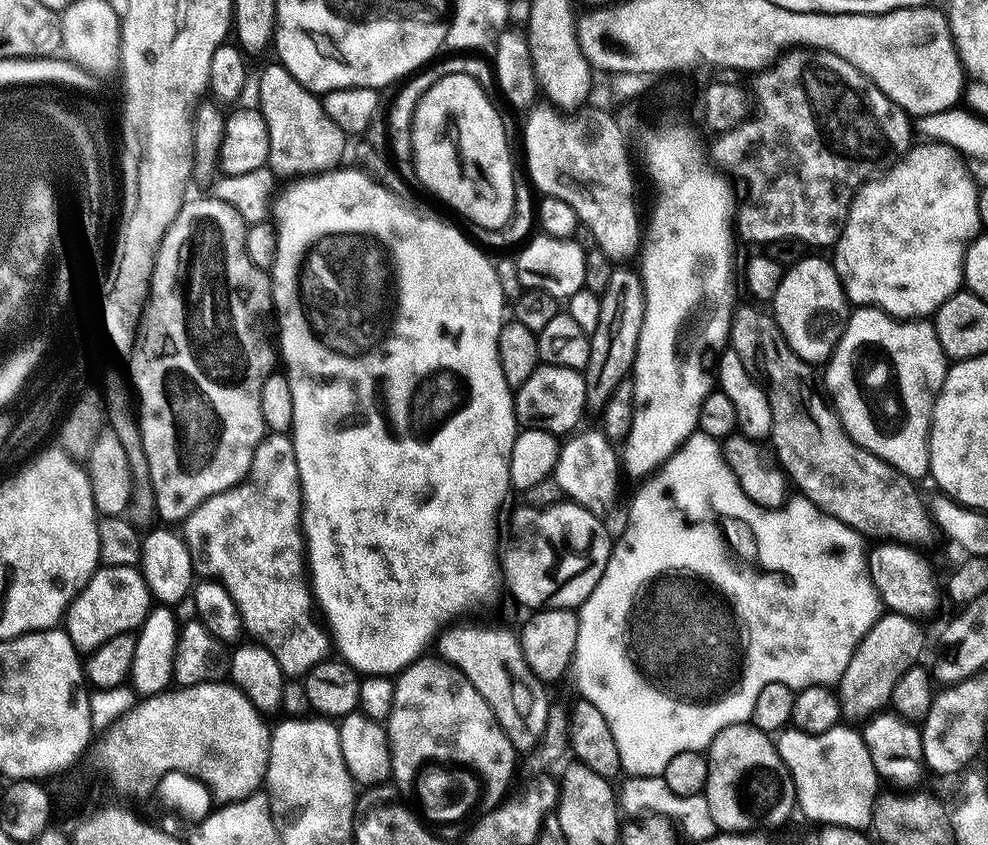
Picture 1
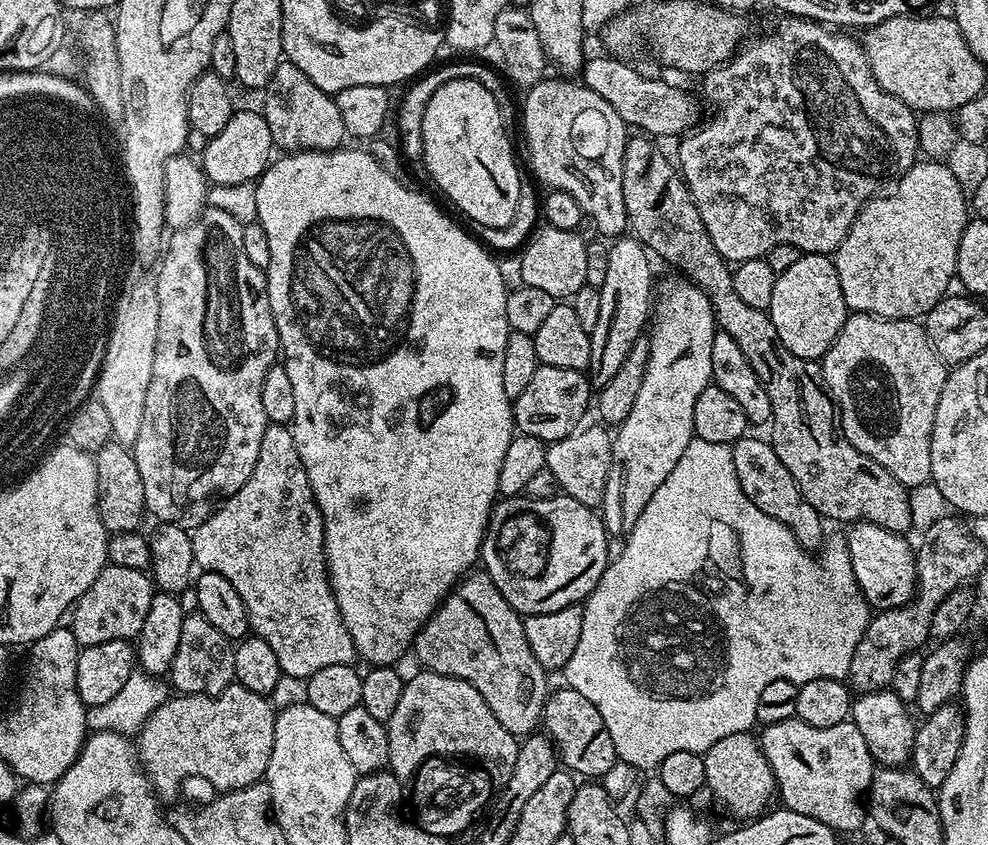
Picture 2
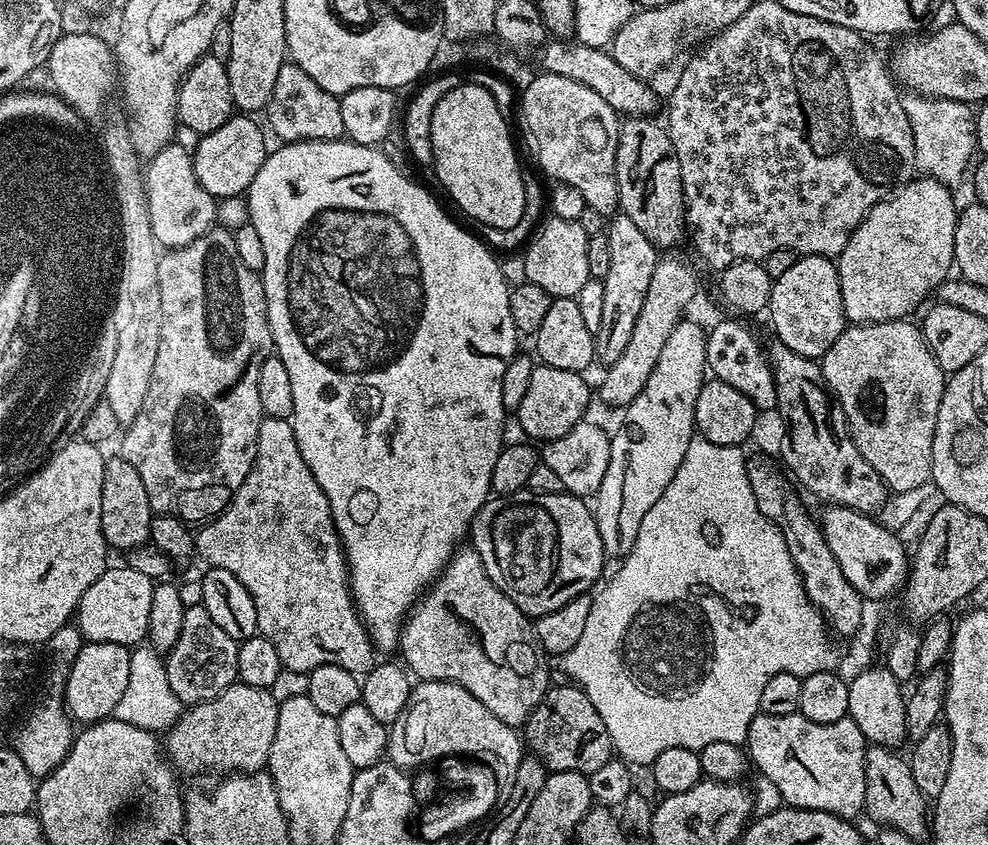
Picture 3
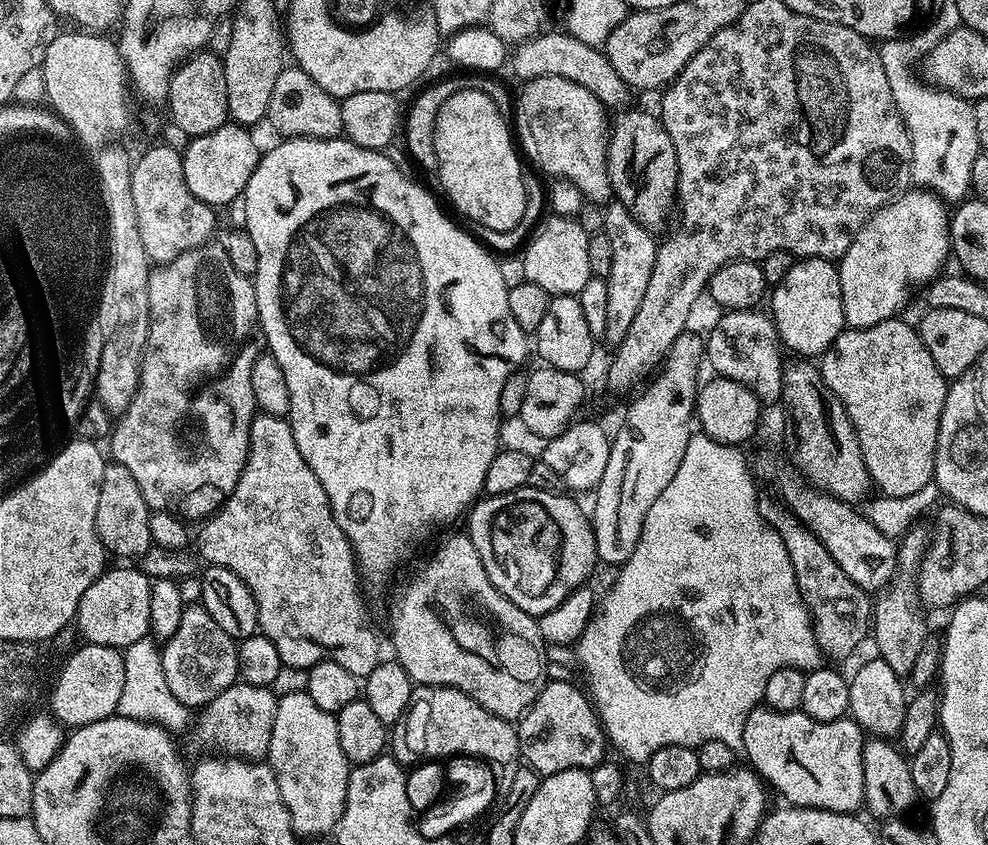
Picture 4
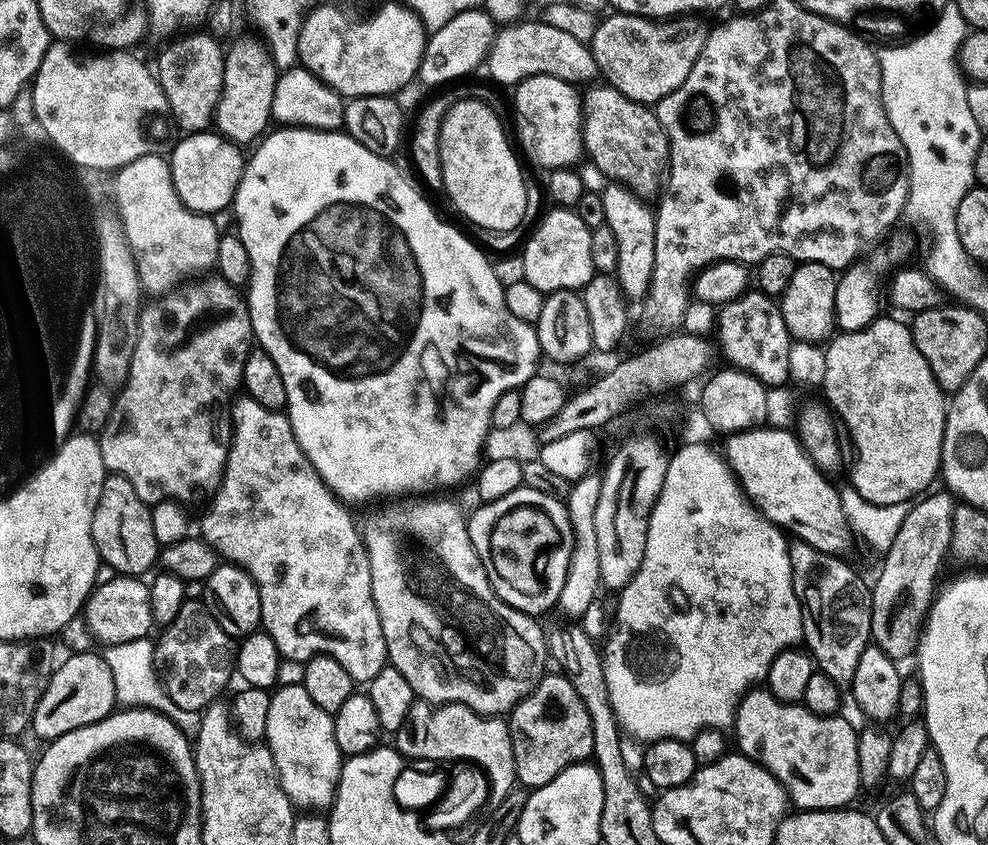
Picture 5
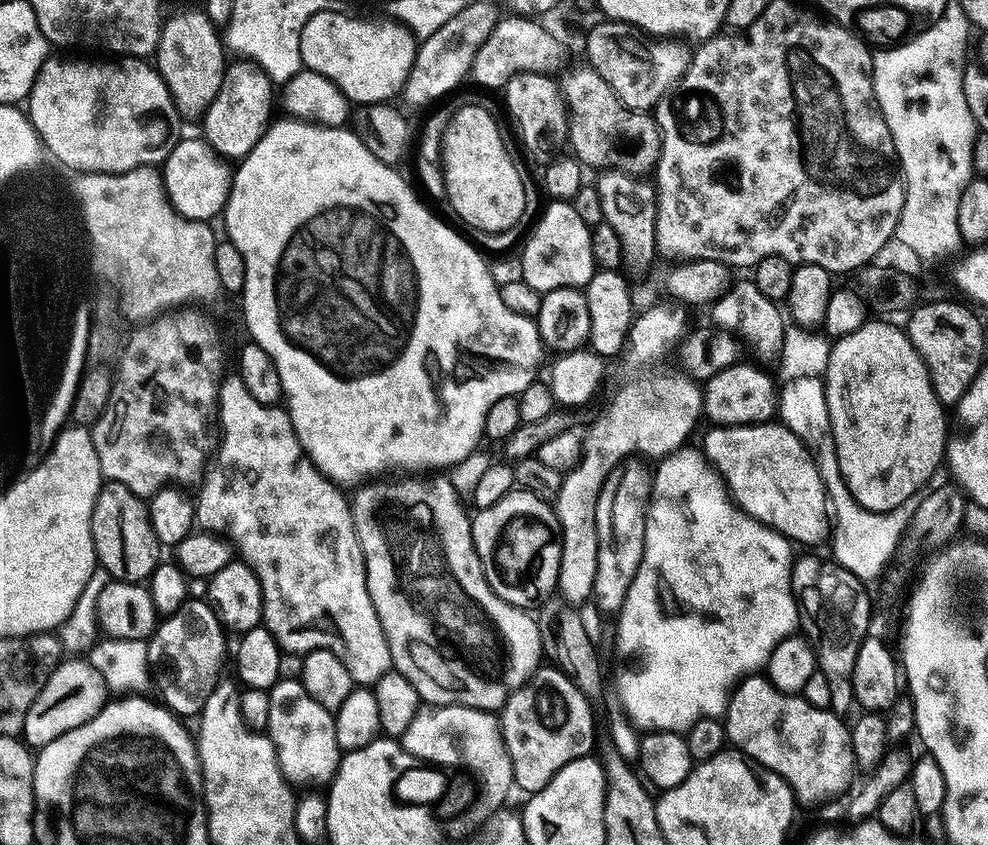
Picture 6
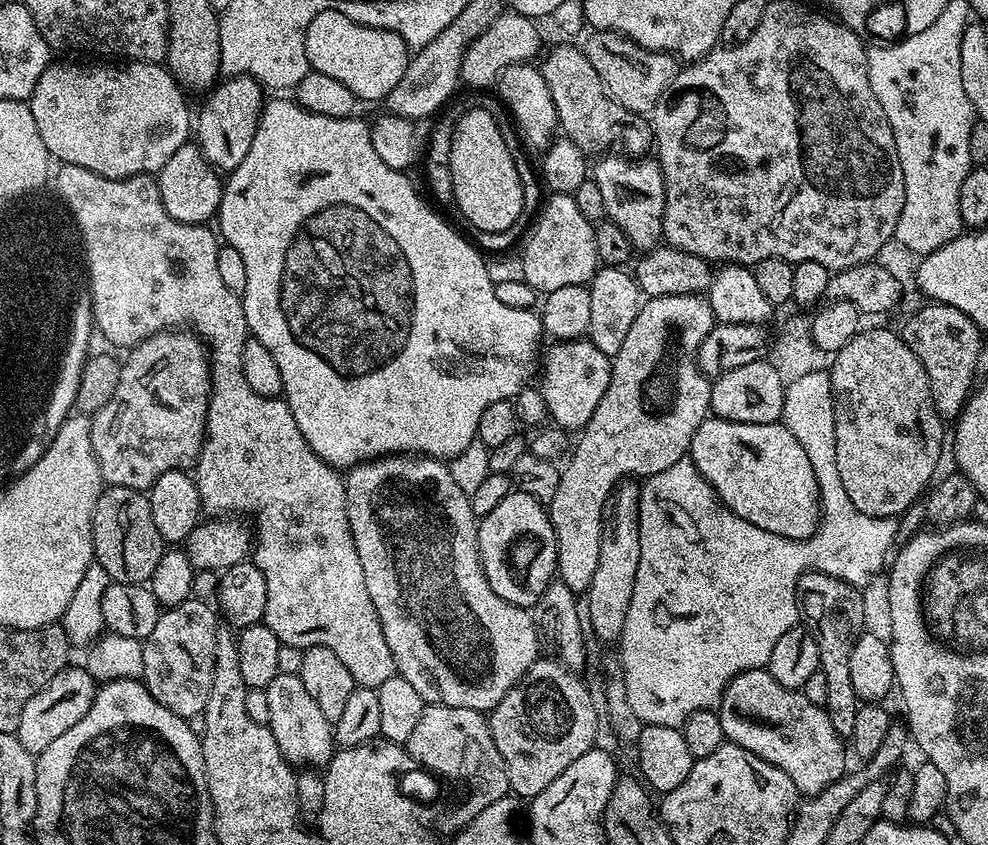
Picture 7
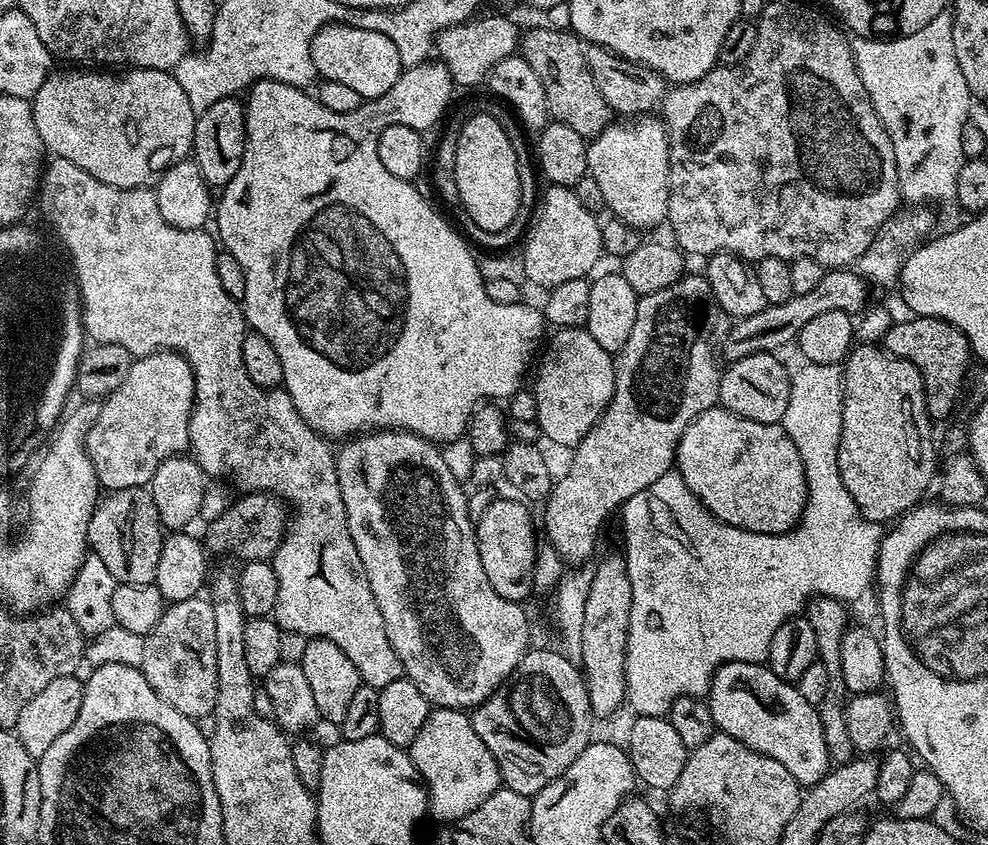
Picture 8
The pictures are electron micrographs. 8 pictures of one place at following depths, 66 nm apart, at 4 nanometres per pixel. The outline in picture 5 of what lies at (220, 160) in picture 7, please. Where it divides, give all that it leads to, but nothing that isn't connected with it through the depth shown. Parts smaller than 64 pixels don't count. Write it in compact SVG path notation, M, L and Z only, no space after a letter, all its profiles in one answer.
M263 39L235 40L227 45L224 53L224 92L216 107L214 128L233 144L247 146L269 131L278 69Z

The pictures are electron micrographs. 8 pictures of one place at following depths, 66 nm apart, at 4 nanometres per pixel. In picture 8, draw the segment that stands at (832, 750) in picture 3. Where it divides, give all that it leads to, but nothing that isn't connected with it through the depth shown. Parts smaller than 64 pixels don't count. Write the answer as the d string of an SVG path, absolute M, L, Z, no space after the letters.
M726 661L717 666L706 699L713 725L774 762L782 762L801 786L818 783L830 771L817 705L806 702L795 683L778 678L767 663Z

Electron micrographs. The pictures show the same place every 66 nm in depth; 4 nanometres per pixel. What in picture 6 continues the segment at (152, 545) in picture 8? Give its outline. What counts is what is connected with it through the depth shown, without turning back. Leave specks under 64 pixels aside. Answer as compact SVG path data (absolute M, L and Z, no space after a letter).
M122 482L101 483L100 493L92 511L92 537L99 567L112 580L127 580L130 584L147 581L156 565L161 563L162 545L154 534L148 505Z

